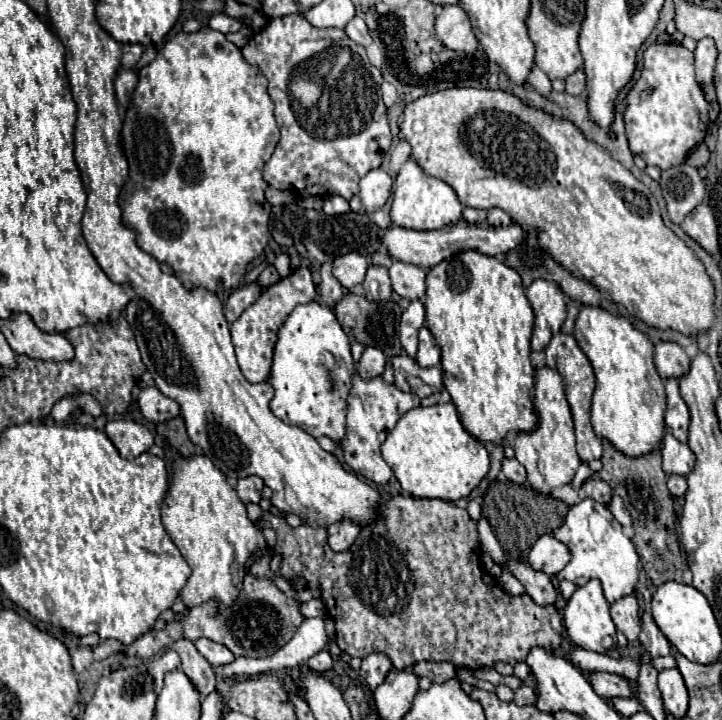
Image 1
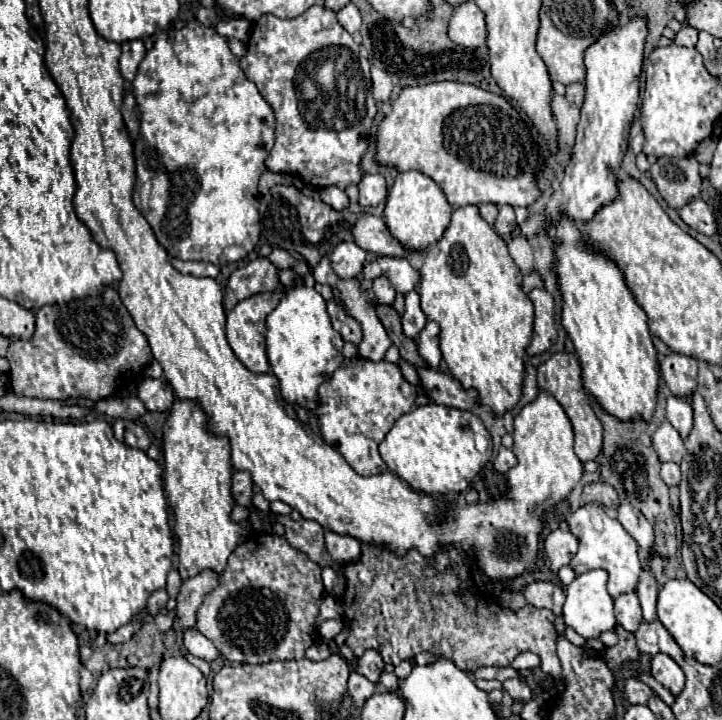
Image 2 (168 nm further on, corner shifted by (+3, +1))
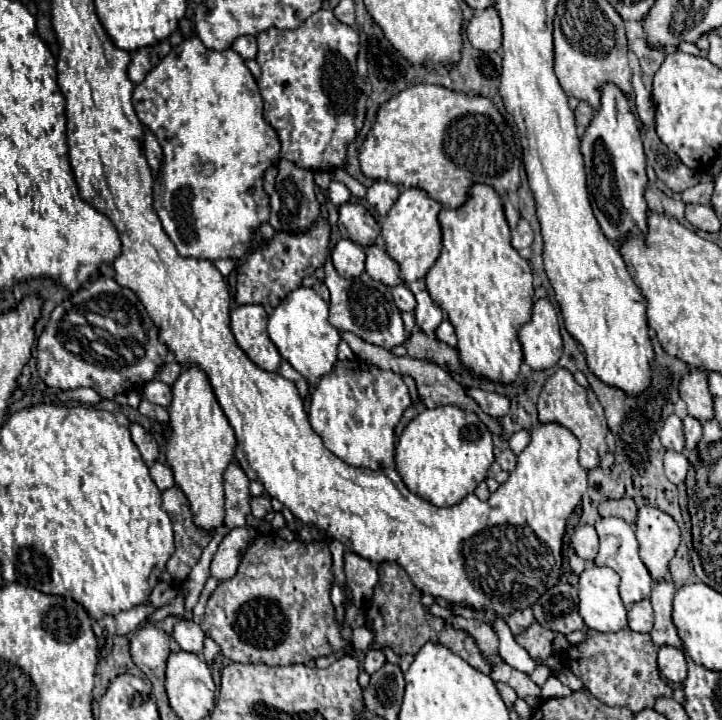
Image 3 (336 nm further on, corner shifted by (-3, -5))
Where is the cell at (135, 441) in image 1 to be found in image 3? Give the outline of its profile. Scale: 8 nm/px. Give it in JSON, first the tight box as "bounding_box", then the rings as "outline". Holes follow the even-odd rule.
{"bounding_box":[129,424,159,466],"outline":[[[131,424],[129,430],[131,430],[131,440],[139,448],[145,464],[147,466],[153,466],[155,460],[157,460],[157,454],[159,454],[159,448],[157,448],[155,438],[143,426],[139,426],[139,424]]]}

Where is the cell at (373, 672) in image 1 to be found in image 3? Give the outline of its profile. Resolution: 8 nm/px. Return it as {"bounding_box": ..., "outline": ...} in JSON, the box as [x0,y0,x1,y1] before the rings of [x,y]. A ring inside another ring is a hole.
{"bounding_box":[363,650,385,674],"outline":[[[369,650],[369,652],[365,654],[365,664],[363,664],[363,668],[365,668],[369,674],[373,674],[375,670],[379,670],[383,664],[385,664],[385,654],[383,654],[381,650]]]}

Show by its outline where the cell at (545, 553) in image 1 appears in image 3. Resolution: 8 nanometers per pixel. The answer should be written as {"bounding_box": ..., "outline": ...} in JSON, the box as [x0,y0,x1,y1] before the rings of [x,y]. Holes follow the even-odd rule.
{"bounding_box":[573,524,599,560],"outline":[[[585,524],[577,530],[575,534],[575,542],[573,542],[573,548],[575,552],[585,558],[585,560],[595,560],[595,554],[597,554],[597,548],[599,548],[599,536],[595,532],[593,526]]]}

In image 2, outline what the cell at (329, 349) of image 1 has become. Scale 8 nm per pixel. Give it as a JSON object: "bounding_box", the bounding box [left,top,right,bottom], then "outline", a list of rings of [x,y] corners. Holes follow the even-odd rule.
{"bounding_box":[265,286,343,412],"outline":[[[307,286],[289,290],[279,306],[267,316],[265,336],[267,358],[271,372],[279,378],[281,398],[293,406],[305,408],[307,412],[315,412],[317,388],[343,364],[343,338],[331,326],[323,296]]]}

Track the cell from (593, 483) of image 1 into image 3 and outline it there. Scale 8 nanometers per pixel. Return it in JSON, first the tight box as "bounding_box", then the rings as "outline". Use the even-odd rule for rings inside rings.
{"bounding_box":[599,498,637,524],"outline":[[[631,498],[605,500],[599,504],[599,514],[601,516],[617,516],[617,518],[623,518],[625,522],[633,524],[637,518],[637,504]]]}

